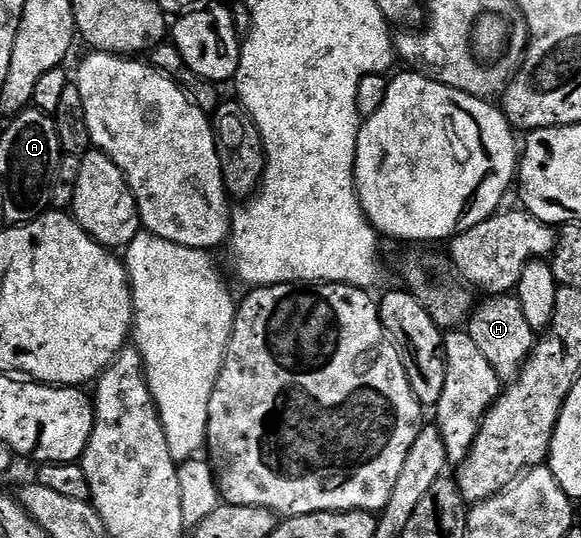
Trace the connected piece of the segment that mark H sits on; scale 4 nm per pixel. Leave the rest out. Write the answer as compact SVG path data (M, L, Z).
M512 294L485 297L485 302L475 307L472 317L466 323L466 332L474 344L478 344L482 356L490 368L500 377L501 383L508 384L519 378L520 370L532 355L532 347L538 341L537 331L530 328L522 313L522 304Z

